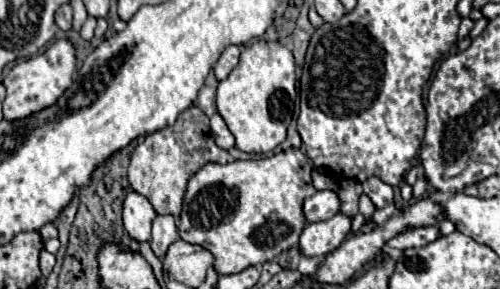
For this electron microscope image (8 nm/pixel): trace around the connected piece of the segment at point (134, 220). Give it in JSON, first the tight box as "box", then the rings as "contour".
{"box":[123,190,157,242],"contour":[[[129,190],[125,204],[123,204],[123,224],[125,230],[129,232],[129,236],[137,242],[149,242],[151,240],[151,222],[157,216],[157,212],[153,210],[151,202]]]}

